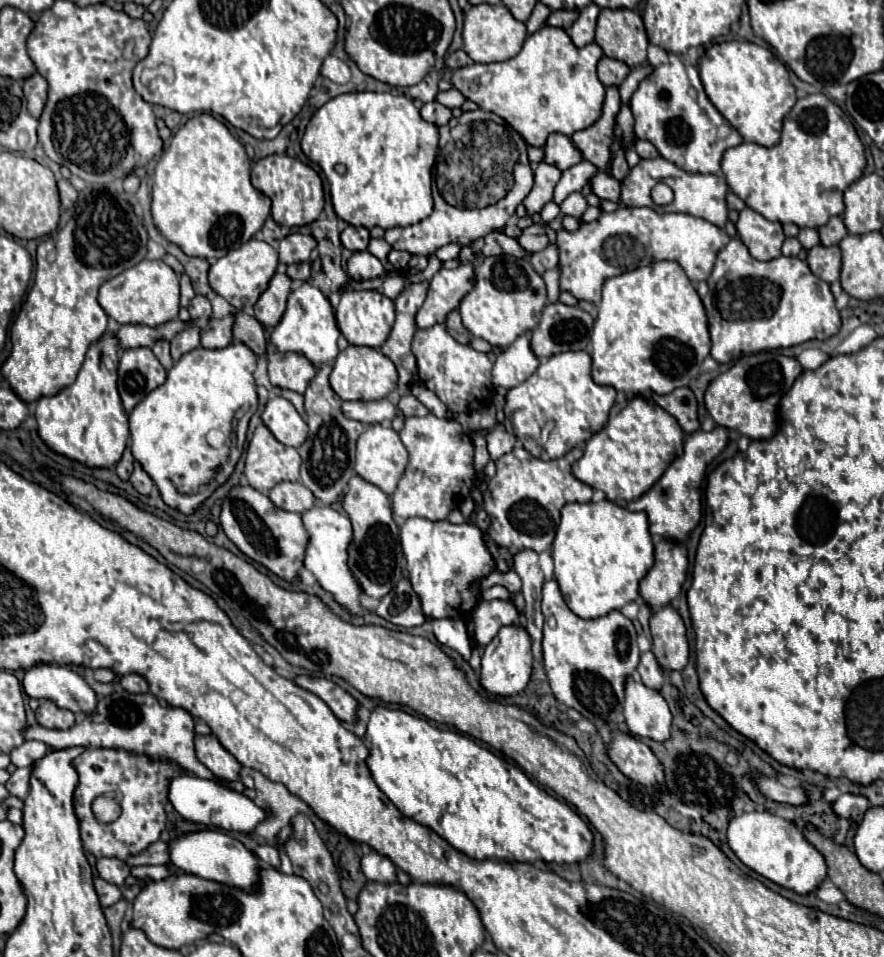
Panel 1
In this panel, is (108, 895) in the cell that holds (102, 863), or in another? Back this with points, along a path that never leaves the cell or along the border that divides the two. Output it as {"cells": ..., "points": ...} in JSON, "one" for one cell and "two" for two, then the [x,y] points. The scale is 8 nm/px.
{"cells":"two","points":[[98,875],[101,878],[103,878],[103,880],[106,880],[111,884],[115,884],[115,886],[120,886],[121,888],[123,888]]}

